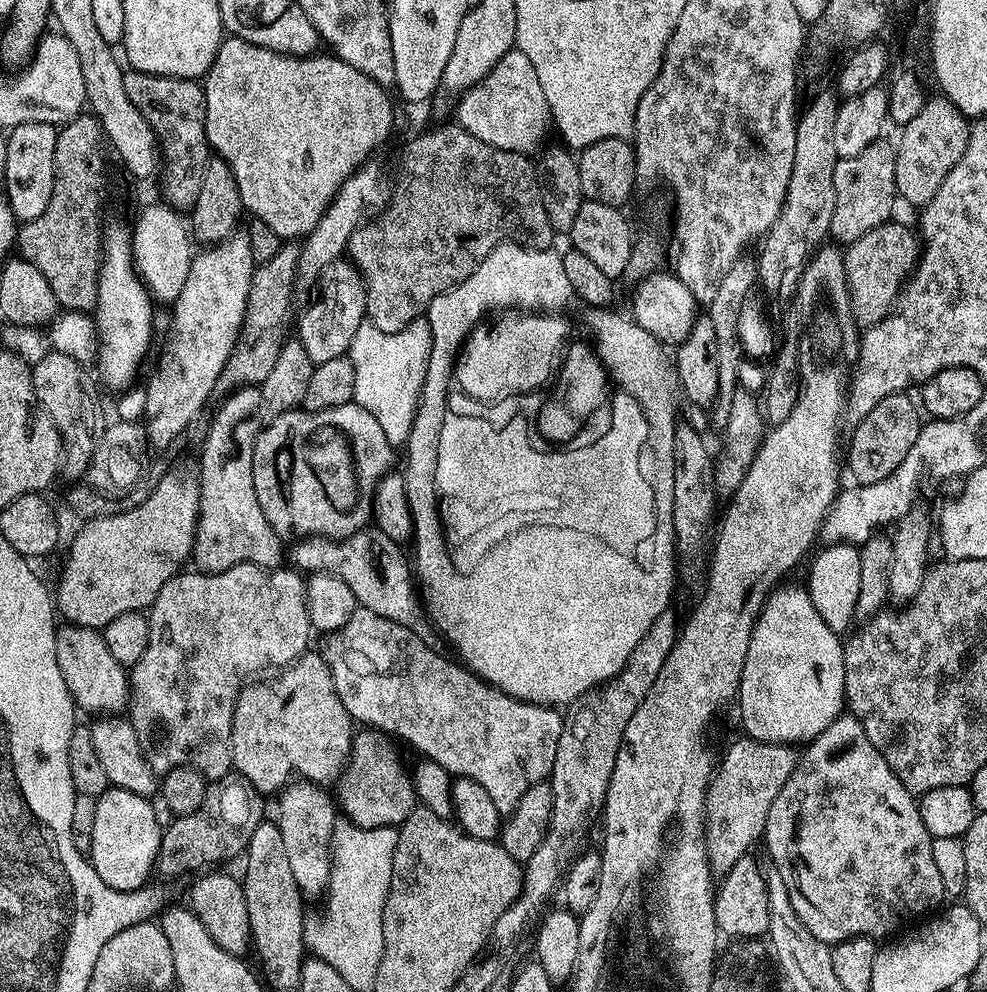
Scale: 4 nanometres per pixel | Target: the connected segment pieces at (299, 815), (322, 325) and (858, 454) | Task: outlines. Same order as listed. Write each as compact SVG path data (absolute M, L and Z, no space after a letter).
M297 779L289 783L279 793L280 817L278 823L282 830L282 846L286 846L286 859L290 861L290 871L294 874L294 882L298 882L301 893L311 898L325 891L328 887L328 876L332 872L332 854L330 845L332 842L332 828L338 819L338 808L333 797L328 796L323 787L306 780Z
M344 258L332 260L322 269L318 277L319 288L316 301L305 310L304 317L300 320L298 332L298 339L302 346L306 346L306 354L312 359L313 365L348 355L348 348L354 342L354 334L358 334L358 326L365 323L368 301L359 270Z
M895 392L882 398L882 402L878 402L878 406L874 406L874 410L870 410L870 414L851 429L852 441L846 444L846 468L852 471L856 484L873 484L882 482L882 478L890 478L890 474L902 466L906 454L910 454L914 442L918 442L922 412L917 401L910 397L903 392Z

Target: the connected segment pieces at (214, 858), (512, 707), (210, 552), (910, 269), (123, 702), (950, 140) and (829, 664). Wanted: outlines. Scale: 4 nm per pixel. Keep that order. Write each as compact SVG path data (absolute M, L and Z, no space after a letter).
M229 774L223 776L221 780L209 783L208 789L206 790L206 798L202 798L202 806L198 806L198 810L195 812L193 816L178 816L175 817L171 822L172 825L165 827L163 829L161 838L160 838L160 852L156 856L156 863L154 865L155 871L157 873L161 872L164 876L178 876L184 871L192 872L195 868L200 868L198 870L207 869L209 866L220 866L220 863L223 860L232 860L236 855L243 853L245 849L247 849L248 843L250 842L250 834L254 834L254 830L262 821L265 819L264 816L264 800L265 797L261 792L257 790L257 788L253 788L251 784L248 783L247 780L244 779L243 776L239 774Z
M357 607L350 622L346 622L346 626L342 626L337 632L327 633L323 640L322 655L326 666L330 666L330 678L334 678L334 690L338 690L338 698L342 698L342 706L346 706L346 710L357 725L367 726L369 729L391 734L393 737L401 736L410 747L420 751L421 757L438 762L438 766L445 768L453 777L478 782L478 786L482 786L482 790L486 790L486 794L490 794L490 802L494 802L494 806L500 813L513 812L518 806L522 794L526 794L526 790L530 790L530 786L543 784L551 777L554 754L558 750L558 738L562 738L562 730L564 729L564 716L561 713L556 713L559 711L555 707L543 704L526 704L522 700L515 700L514 697L500 692L497 688L487 684L485 680L481 680L479 676L468 671L463 664L455 659L452 661L447 660L444 656L439 656L441 654L439 651L426 646L426 642L422 642L422 638L415 636L406 626L398 626L398 622L390 622L390 618L382 618L362 607Z
M256 386L237 388L225 395L216 408L212 421L208 424L208 433L204 436L204 449L200 452L198 475L200 478L200 513L196 519L196 537L192 547L191 559L196 560L195 567L202 572L224 572L236 564L256 564L260 568L275 570L281 567L286 556L282 538L266 522L262 506L258 506L258 494L254 494L254 474L252 473L252 455L254 442L262 427L260 412L262 401L260 389Z
M889 222L870 230L870 234L862 234L862 238L847 245L844 252L852 313L861 329L872 328L893 311L908 277L915 272L916 262L920 258L921 237L913 229L912 233L906 225L896 223Z
M65 623L56 629L56 657L58 670L62 670L62 678L72 695L77 709L84 712L100 712L96 714L120 714L128 706L128 676L125 665L120 664L110 649L106 647L103 635L95 628L83 628L77 624Z
M943 94L925 99L918 118L899 129L900 141L895 141L896 165L896 194L901 201L908 204L923 206L938 194L938 186L946 182L946 174L954 170L954 166L962 158L968 145L970 131L969 117L962 115Z
M784 587L773 588L750 634L750 646L742 666L738 705L740 720L751 739L800 746L815 740L822 730L826 730L826 726L834 723L845 711L844 644L841 637L830 630L826 622L822 622L822 614L814 610L814 602L808 596L807 587Z

